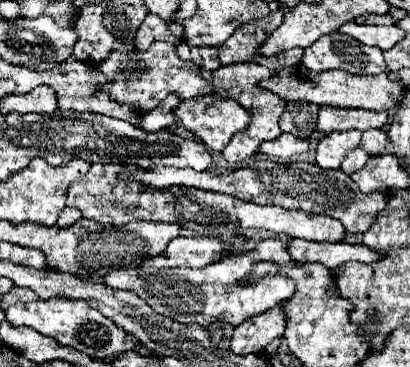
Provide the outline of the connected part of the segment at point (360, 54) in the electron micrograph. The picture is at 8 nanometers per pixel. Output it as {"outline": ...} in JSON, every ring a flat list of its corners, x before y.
{"outline":[[329,33,307,47,303,65,317,73,343,69,351,75,379,75,389,71,381,49,363,45,341,33]]}

